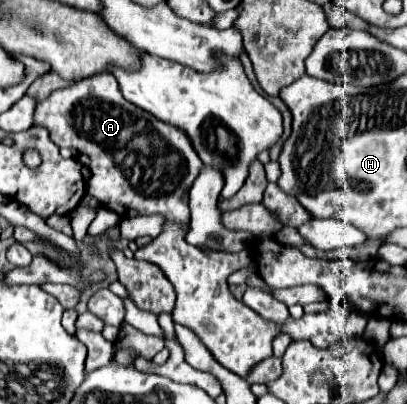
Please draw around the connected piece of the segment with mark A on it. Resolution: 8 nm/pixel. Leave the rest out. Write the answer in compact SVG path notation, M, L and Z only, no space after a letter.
M111 73L93 75L53 91L53 95L37 105L33 125L45 127L55 145L71 149L73 157L91 171L86 193L101 205L112 210L117 208L113 211L120 217L157 213L167 217L163 231L149 245L137 249L135 257L161 267L177 293L177 303L171 313L173 321L189 327L223 367L245 377L253 365L273 354L271 342L281 332L291 335L293 341L308 340L318 349L345 339L343 327L347 317L361 313L354 305L341 305L326 296L322 302L310 304L312 308L321 308L320 311L305 312L301 319L289 317L285 324L275 325L261 319L231 295L227 277L249 265L251 249L243 249L239 255L223 255L207 253L185 241L189 231L187 191L199 175L199 157L183 131L161 123L123 99L119 83Z

